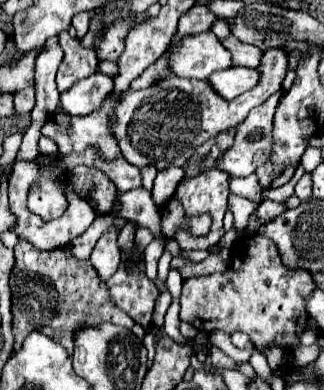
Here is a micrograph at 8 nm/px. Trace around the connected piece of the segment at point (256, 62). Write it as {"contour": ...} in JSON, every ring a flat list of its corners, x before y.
{"contour":[[228,36,226,40,222,40,224,46,228,46,228,50,234,56,236,66,246,66,246,68,258,68,264,56,264,50,260,50,258,46,248,46,242,44,236,36]]}

